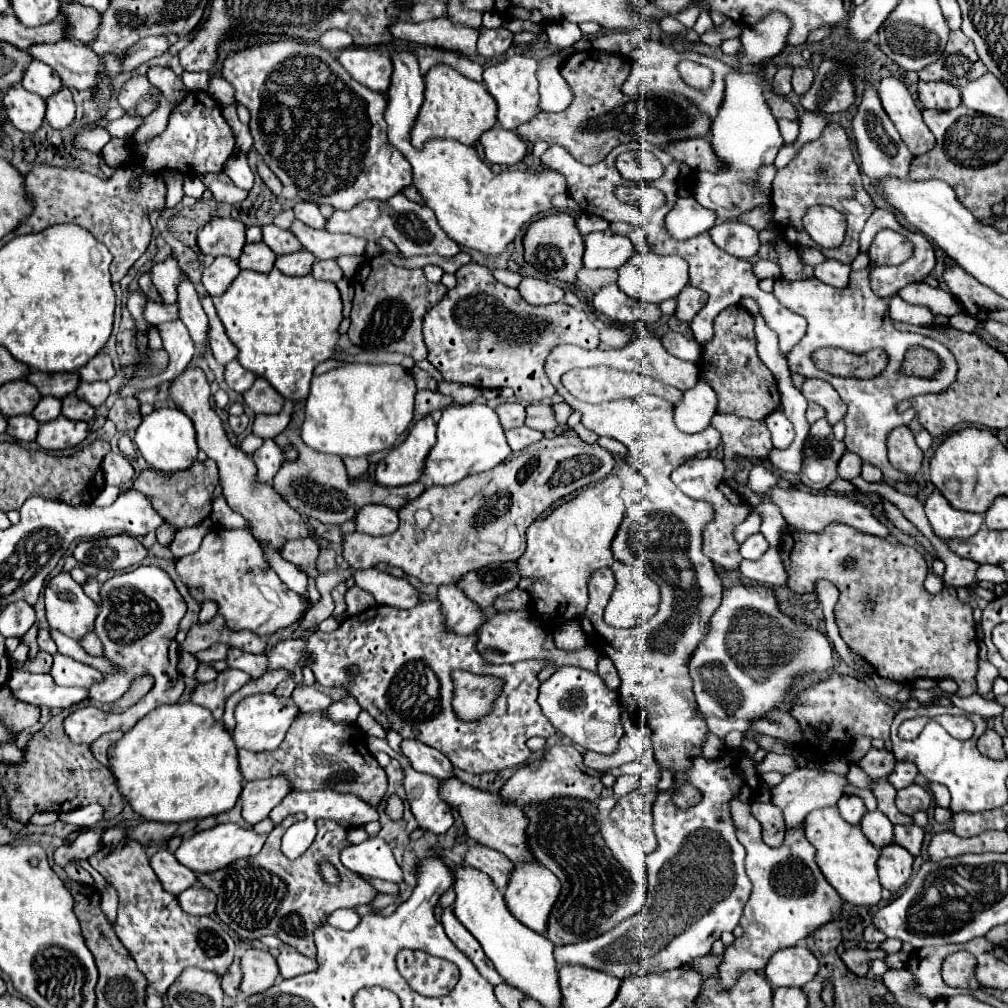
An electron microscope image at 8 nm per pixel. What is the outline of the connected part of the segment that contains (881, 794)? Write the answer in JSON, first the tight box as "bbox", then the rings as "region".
{"bbox":[871,777,911,823],"region":[[[887,777],[875,779],[871,783],[871,791],[879,803],[879,811],[883,811],[893,823],[911,823],[911,817],[899,813],[899,809],[895,807],[895,787],[887,781]]]}

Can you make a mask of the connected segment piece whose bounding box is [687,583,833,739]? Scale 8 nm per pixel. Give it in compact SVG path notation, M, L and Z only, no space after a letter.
M737 583L723 591L723 601L713 613L709 631L697 645L687 661L689 675L693 679L693 693L707 719L709 731L723 739L729 731L751 731L753 723L767 717L767 713L787 705L787 691L793 683L807 673L825 673L833 667L833 647L825 633L785 615L779 609L775 591L757 583Z

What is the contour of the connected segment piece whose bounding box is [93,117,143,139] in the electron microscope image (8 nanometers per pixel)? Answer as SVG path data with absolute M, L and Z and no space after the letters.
M121 117L121 119L115 119L115 121L107 121L107 119L101 119L97 125L93 127L105 127L107 131L111 131L113 137L121 137L121 139L131 139L135 135L135 131L143 125L143 119L137 119L137 117Z

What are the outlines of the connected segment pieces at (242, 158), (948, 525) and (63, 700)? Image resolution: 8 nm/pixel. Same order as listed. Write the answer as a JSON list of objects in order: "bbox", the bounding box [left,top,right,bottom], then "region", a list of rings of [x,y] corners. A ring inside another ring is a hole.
[{"bbox":[225,153,253,191],"region":[[[237,153],[229,159],[229,163],[225,165],[225,173],[231,175],[233,183],[245,191],[249,191],[253,187],[253,171],[247,163],[247,155],[245,153]]]},{"bbox":[925,491,983,541],"region":[[[933,491],[931,497],[927,499],[925,515],[927,515],[935,535],[945,539],[945,541],[949,541],[949,539],[969,539],[983,525],[981,515],[973,515],[973,513],[967,513],[967,511],[953,509],[939,491]]]},{"bbox":[9,669,87,709],"region":[[[21,669],[11,671],[9,687],[17,699],[37,705],[37,707],[67,709],[67,707],[87,699],[87,689],[57,687],[53,683],[53,679],[49,679],[49,675],[33,675],[33,673],[21,671]]]}]

